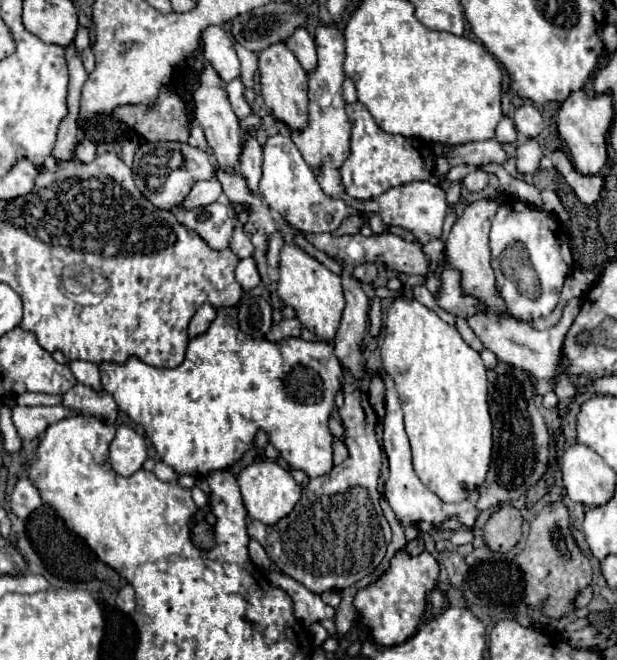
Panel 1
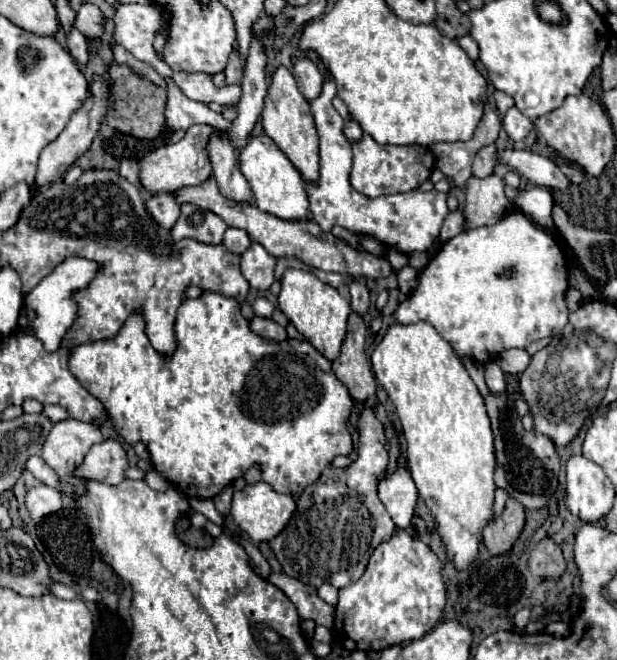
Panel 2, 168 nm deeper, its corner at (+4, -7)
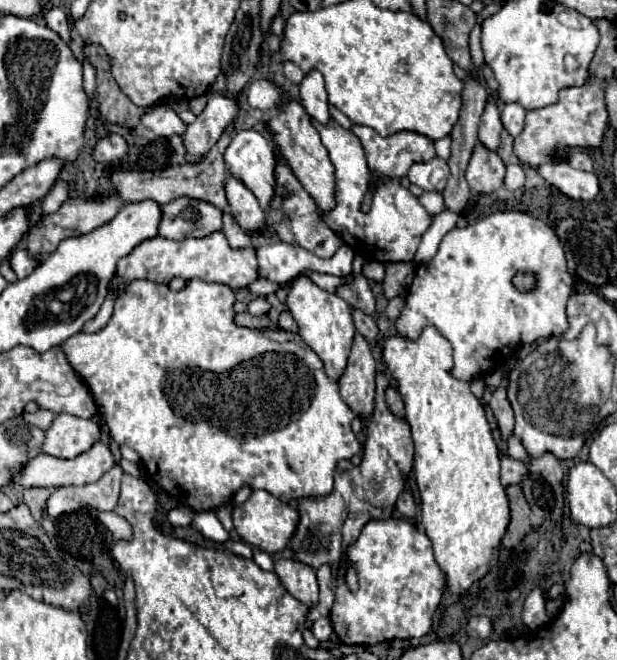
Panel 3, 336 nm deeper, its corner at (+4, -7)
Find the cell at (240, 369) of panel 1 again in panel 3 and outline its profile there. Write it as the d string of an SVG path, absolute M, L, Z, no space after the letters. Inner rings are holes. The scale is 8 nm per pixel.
M135 279L115 299L113 315L101 331L81 331L69 337L61 349L89 387L111 439L135 449L149 477L181 505L193 511L219 509L245 485L265 489L283 503L305 495L325 497L333 491L337 461L351 459L361 451L351 431L355 413L343 403L339 385L325 375L323 361L301 341L299 334L278 327L258 331L239 327L233 323L233 303L231 287L221 283L189 279L183 289L173 291L169 285ZM187 419L213 419L229 433L209 425L197 427L197 423Z

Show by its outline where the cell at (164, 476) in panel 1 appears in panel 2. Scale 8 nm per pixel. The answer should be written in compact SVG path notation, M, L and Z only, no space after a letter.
M150 470L146 473L145 482L152 489L160 492L166 491L171 486L171 484L166 479L163 479L155 470Z

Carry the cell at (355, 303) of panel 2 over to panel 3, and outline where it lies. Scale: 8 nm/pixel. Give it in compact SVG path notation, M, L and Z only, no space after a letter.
M359 309L353 311L353 319L355 319L355 329L357 329L357 333L361 333L371 345L375 345L375 343L377 343L377 335L379 335L379 329L377 329L375 319L369 317L369 315L365 315L365 313L359 311Z

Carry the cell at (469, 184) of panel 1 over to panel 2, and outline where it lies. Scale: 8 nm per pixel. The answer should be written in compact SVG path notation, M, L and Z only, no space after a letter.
M489 145L489 147L483 147L477 155L475 155L475 161L473 161L473 177L479 177L479 179L485 179L485 175L491 175L493 173L493 167L495 167L495 161L493 161L493 153L497 151L495 145Z

